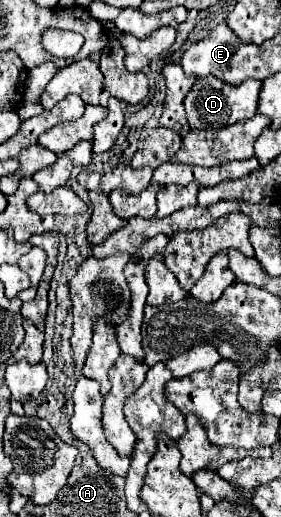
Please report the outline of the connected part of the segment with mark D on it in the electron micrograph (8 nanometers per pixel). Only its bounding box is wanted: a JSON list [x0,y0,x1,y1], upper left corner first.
[185,75,263,129]

